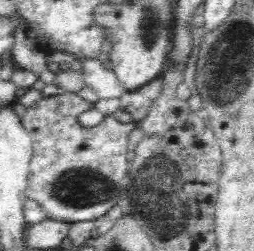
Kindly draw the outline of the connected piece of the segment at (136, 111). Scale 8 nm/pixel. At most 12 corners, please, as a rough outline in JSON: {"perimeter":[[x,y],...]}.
{"perimeter":[[157,78],[119,97],[121,110],[136,122],[147,116],[161,92]]}

